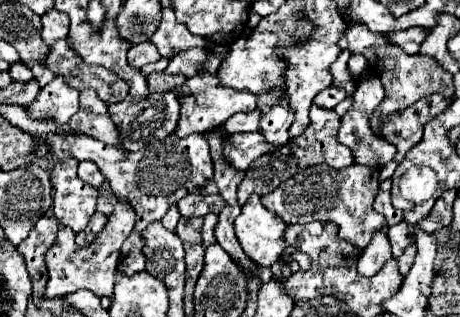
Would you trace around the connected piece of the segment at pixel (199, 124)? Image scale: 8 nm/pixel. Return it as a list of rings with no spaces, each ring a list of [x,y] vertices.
[[[202,69],[202,73],[196,73],[194,77],[188,77],[186,85],[182,85],[182,89],[174,89],[174,93],[180,99],[180,119],[178,119],[178,125],[174,131],[174,135],[178,135],[178,137],[188,137],[190,133],[212,131],[214,127],[224,125],[226,119],[232,117],[234,113],[256,109],[254,93],[224,87],[224,85],[220,85],[218,75],[206,73],[206,69]]]

